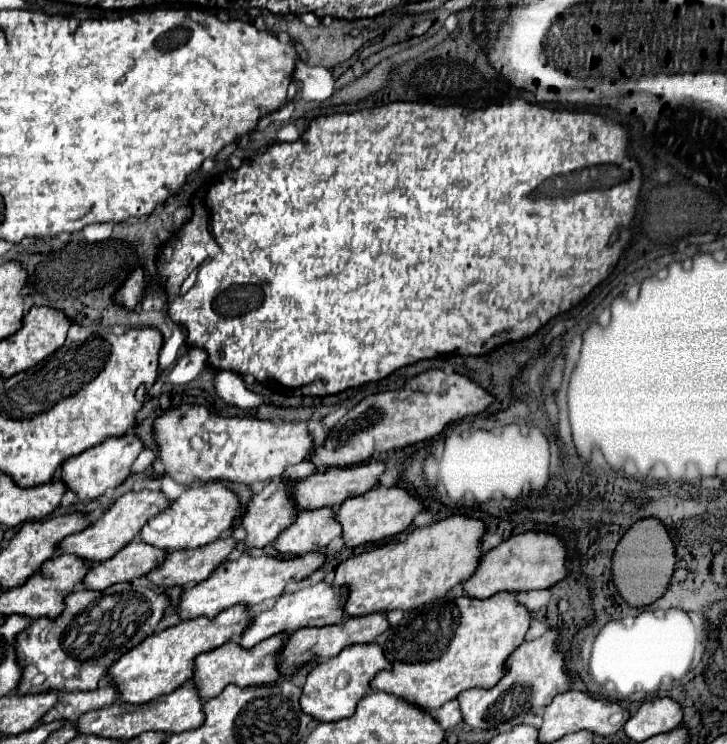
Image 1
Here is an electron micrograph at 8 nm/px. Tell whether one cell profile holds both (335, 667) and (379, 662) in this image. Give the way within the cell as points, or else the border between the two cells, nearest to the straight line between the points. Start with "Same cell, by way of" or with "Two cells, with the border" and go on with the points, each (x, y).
Same cell, by way of (355, 653)

